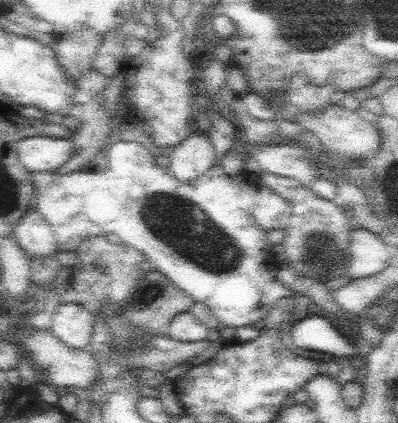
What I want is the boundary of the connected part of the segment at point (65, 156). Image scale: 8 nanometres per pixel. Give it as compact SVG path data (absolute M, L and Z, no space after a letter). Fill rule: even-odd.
M43 135L20 141L17 151L19 163L35 175L59 170L73 157L76 145L73 137L56 138Z

